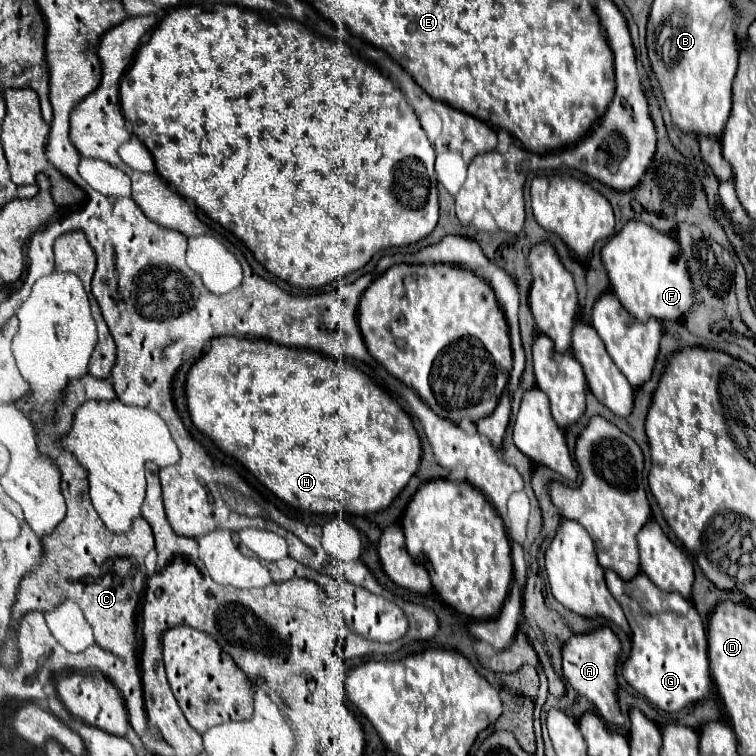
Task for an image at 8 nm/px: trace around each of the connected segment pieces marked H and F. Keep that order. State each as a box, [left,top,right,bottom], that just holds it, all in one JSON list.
[[187,337,421,516],[601,223,695,321]]

